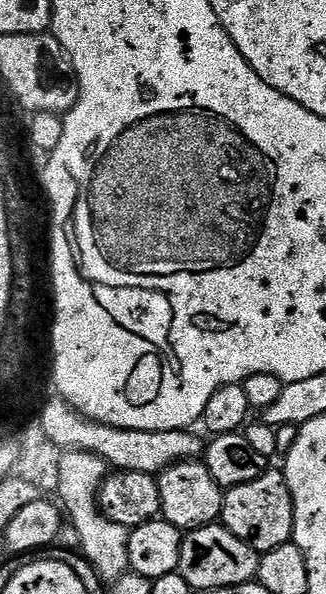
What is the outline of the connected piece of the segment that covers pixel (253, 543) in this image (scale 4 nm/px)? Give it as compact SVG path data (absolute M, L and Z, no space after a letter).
M270 470L263 474L263 478L255 478L255 482L243 482L243 486L235 486L224 493L225 501L221 507L220 523L235 538L247 542L259 554L275 550L279 546L290 543L293 539L293 499L291 490L285 481L284 471Z

